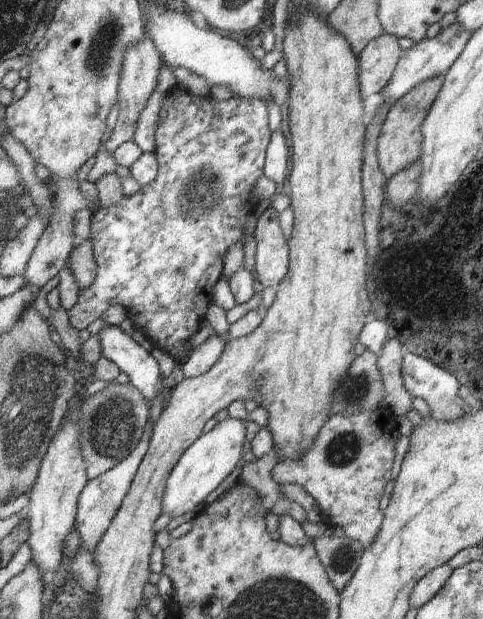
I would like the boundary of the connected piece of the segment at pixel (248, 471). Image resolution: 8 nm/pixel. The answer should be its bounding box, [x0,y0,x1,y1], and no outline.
[239,450,283,512]

